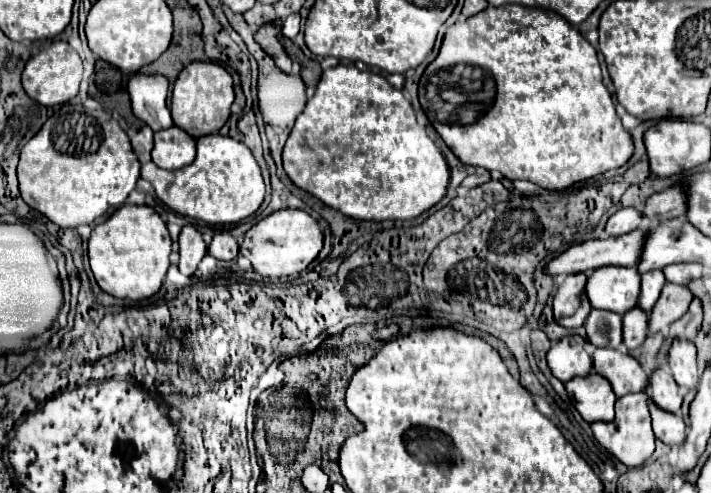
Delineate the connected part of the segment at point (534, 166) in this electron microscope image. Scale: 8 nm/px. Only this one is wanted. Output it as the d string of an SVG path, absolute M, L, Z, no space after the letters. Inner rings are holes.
M522 5L488 7L486 11L480 11L478 15L472 15L472 17L468 17L462 23L460 21L454 23L446 31L446 35L444 35L444 41L442 41L442 47L440 47L438 57L422 73L422 79L418 83L418 99L420 99L420 105L422 105L424 113L426 113L426 117L430 119L430 123L434 125L434 129L438 131L438 135L444 139L444 143L452 149L452 153L464 165L484 167L488 171L496 169L506 179L512 179L512 181L514 179L528 179L528 181L544 187L544 189L550 189L550 191L558 191L558 189L570 187L570 185L574 185L578 181L590 179L590 177L594 177L598 173L604 173L604 171L610 171L610 169L618 169L634 153L632 137L624 131L624 127L620 123L620 117L616 115L614 101L612 101L608 89L602 83L602 73L600 73L596 49L566 19L562 19L554 11L546 11L546 9L540 9L540 7L522 7ZM456 93L460 93L464 99L456 99ZM500 139L522 141L522 143L496 143Z

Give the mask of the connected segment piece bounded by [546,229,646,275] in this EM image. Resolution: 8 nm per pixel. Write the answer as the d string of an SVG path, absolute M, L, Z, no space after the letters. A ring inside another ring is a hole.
M630 231L630 235L616 235L616 237L606 237L606 239L594 239L594 241L584 241L578 245L572 245L566 249L562 255L552 259L546 265L546 271L550 275L570 275L570 273L584 273L584 271L594 271L604 265L622 265L622 267L634 267L642 255L642 247L646 241L646 231ZM636 247L636 249L634 249Z

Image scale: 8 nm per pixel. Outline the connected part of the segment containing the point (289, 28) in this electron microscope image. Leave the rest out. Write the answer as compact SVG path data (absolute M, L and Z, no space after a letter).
M292 13L292 15L284 21L284 25L282 25L282 33L284 33L284 37L294 39L294 37L298 35L298 31L300 31L300 15L298 15L298 13Z

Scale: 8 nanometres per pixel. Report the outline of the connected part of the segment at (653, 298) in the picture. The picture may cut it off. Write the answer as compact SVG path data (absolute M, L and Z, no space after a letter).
M658 269L658 271L646 271L646 275L642 275L642 295L638 299L638 305L646 313L650 313L650 309L658 301L664 283L666 283L666 277L662 275L662 269Z

